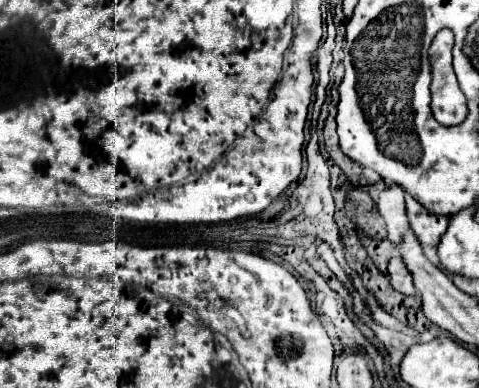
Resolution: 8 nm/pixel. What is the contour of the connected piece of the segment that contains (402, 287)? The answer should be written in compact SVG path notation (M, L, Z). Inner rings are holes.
M393 256L389 262L389 270L387 274L391 276L391 286L403 294L415 294L415 286L413 286L413 278L411 272L405 268L405 262L401 262L399 256Z

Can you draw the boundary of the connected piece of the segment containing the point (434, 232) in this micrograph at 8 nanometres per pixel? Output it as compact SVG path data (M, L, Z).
M405 194L405 202L407 202L407 216L411 222L411 228L415 230L419 242L437 246L441 234L447 230L449 218L433 216L431 212L425 212L425 208L421 204L417 204L417 200L413 200L413 196L409 196L409 194Z

